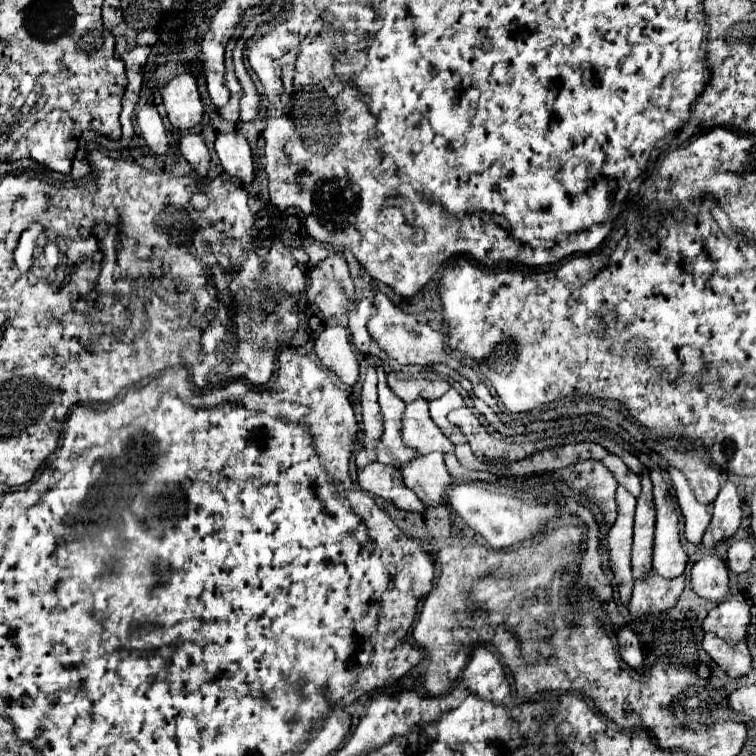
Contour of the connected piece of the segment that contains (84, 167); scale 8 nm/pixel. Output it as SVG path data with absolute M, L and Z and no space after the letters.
M78 149L77 154L72 163L72 170L66 179L77 180L83 178L91 171L90 165L86 156L85 149Z

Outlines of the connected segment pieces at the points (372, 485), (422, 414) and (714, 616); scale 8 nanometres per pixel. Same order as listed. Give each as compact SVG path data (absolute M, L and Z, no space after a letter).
M372 462L358 474L358 482L362 490L380 496L384 500L390 500L398 510L406 510L406 512L426 510L426 506L416 498L416 494L404 486L400 472L392 466Z
M420 398L406 406L402 420L402 438L406 446L416 448L420 454L454 452L454 444L432 422L428 414L428 402Z
M736 598L720 602L714 610L710 610L710 614L702 624L704 632L712 632L732 646L736 642L746 642L748 626L750 626L750 606L744 600Z

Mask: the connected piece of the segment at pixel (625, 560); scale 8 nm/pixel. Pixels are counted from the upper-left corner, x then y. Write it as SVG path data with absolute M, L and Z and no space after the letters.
M618 486L616 506L618 506L618 518L608 532L608 558L618 586L620 602L628 606L634 582L630 570L630 552L632 552L632 524L634 524L636 498L628 490Z

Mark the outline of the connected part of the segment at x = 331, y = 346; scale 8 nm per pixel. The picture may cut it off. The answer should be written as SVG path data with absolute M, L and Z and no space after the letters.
M328 328L316 338L316 356L320 362L332 370L344 384L354 386L358 380L358 360L352 352L352 344L344 328Z

